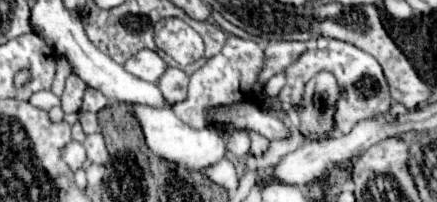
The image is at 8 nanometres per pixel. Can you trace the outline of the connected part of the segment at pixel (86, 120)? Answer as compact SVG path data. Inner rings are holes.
M80 114L80 124L84 128L84 134L92 134L100 128L96 114Z

